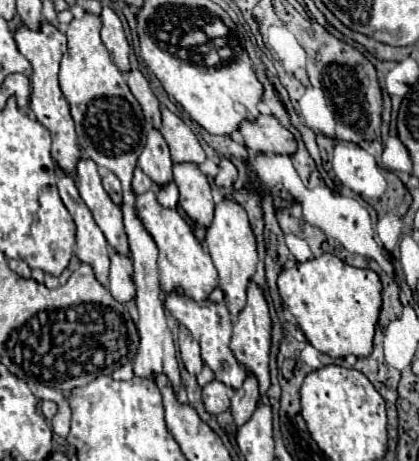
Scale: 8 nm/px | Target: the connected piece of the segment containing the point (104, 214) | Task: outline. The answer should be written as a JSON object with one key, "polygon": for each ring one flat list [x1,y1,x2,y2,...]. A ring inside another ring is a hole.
{"polygon":[[81,157,77,161,77,187,79,187,81,199,91,209,91,213,93,213,97,225,101,227,101,231,105,233,109,245,115,251,129,255,121,207,111,201,111,197,107,195,107,191,101,185,101,175,99,175,97,165,87,157]]}

